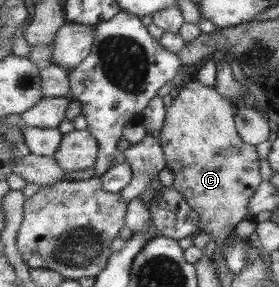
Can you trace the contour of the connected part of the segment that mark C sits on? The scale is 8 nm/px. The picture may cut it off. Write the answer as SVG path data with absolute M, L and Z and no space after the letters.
M192 78L183 83L174 96L166 114L160 139L167 168L173 172L173 186L201 216L200 232L209 235L217 244L227 244L239 222L247 220L249 204L263 182L261 158L257 148L247 144L236 127L235 114L239 103L223 97L215 86L206 86Z

